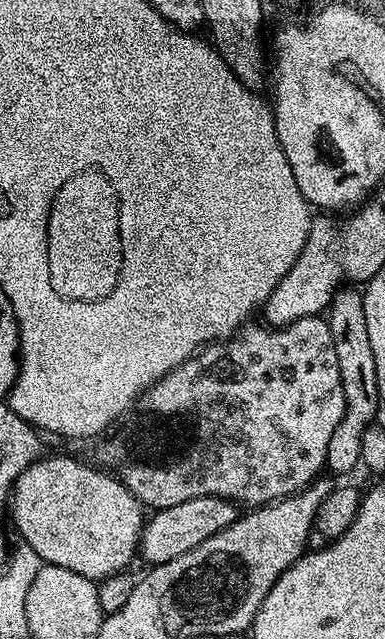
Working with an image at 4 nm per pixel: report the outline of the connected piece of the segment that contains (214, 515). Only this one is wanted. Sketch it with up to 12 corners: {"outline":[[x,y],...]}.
{"outline":[[222,497],[187,499],[148,518],[139,553],[155,566],[231,527]]}

